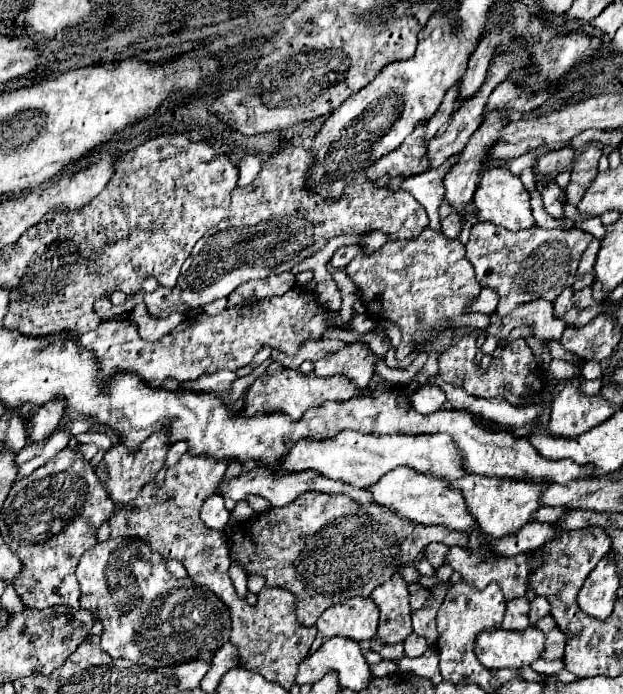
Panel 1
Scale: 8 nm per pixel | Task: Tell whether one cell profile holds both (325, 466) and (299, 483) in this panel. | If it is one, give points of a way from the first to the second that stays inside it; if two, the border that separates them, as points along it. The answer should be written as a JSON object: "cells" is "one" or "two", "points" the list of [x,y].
{"cells":"two","points":[[275,471],[286,474],[311,471],[319,474],[319,477],[331,478],[346,485]]}

